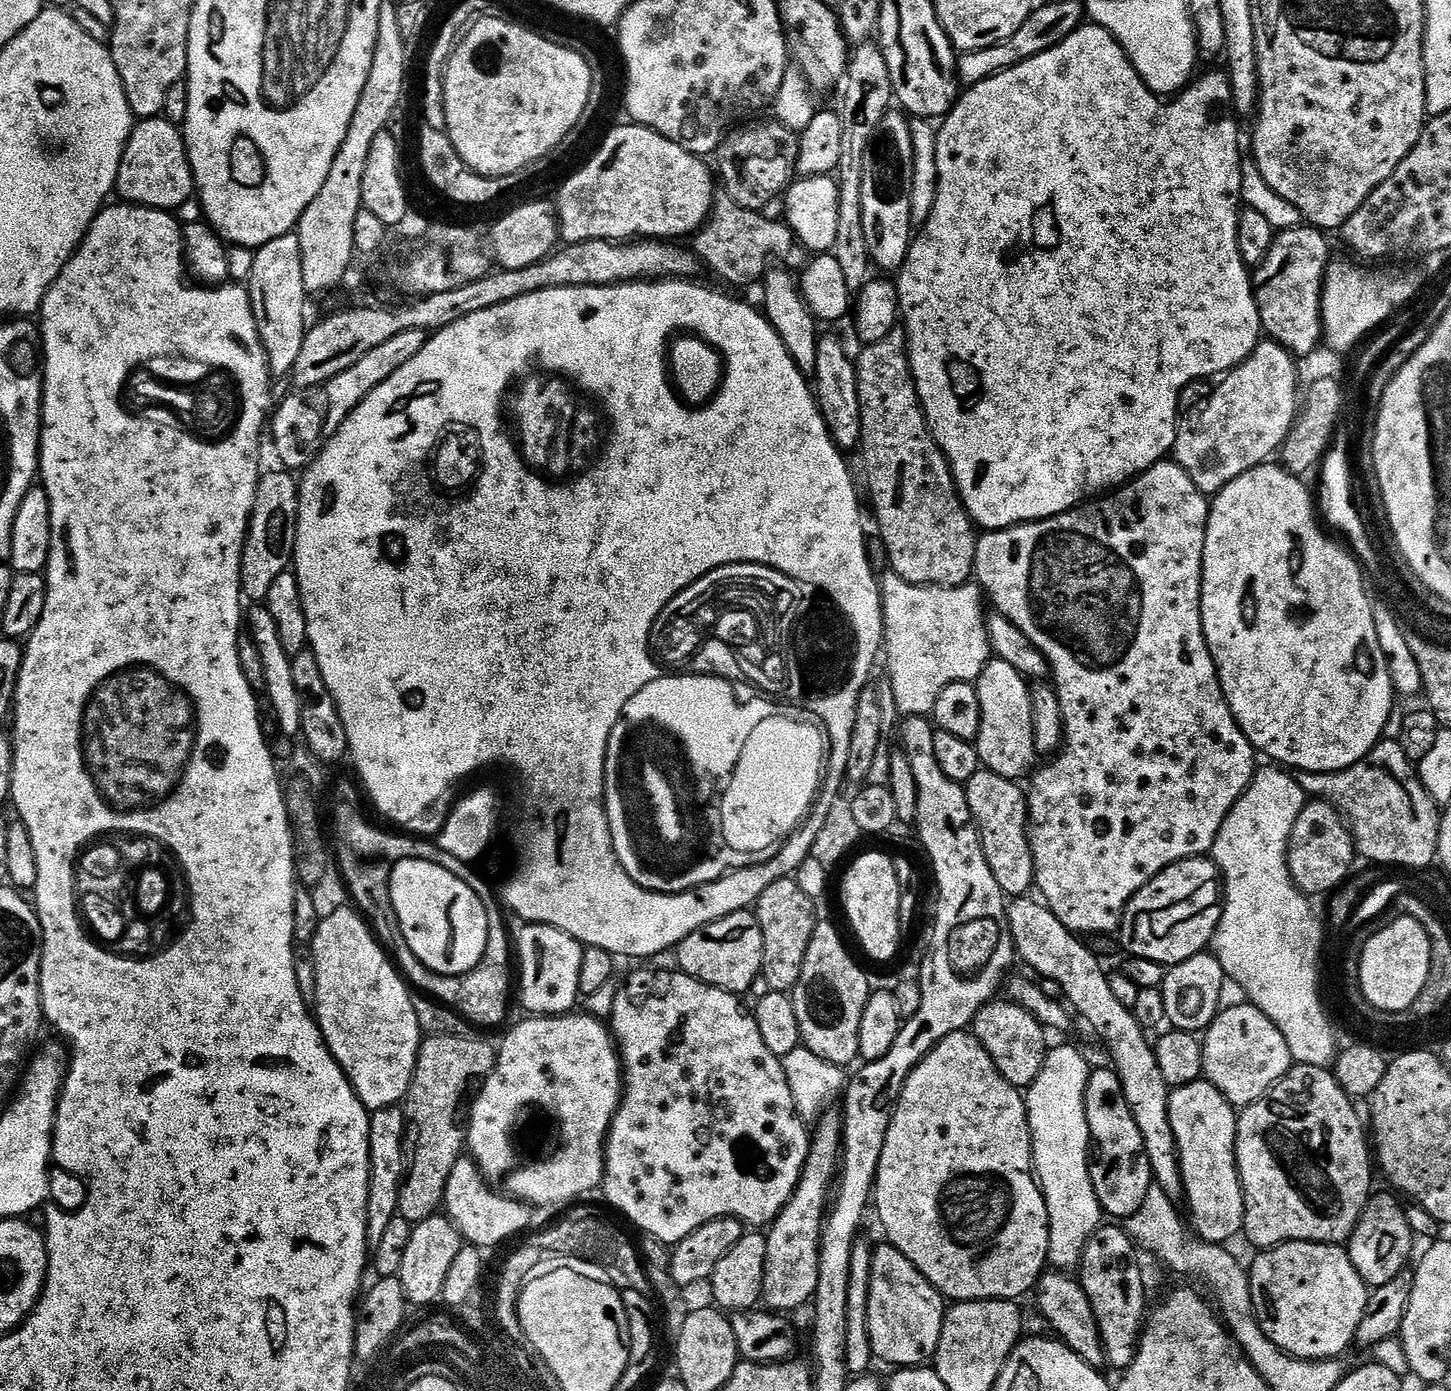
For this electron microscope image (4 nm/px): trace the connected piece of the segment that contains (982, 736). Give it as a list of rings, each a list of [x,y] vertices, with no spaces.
[[[989,662],[982,670],[980,679],[975,681],[978,702],[982,706],[982,726],[974,743],[978,754],[986,761],[987,771],[1007,780],[1019,781],[1020,776],[1029,775],[1028,767],[1038,760],[1034,746],[1034,714],[1028,693],[1030,684],[1013,668],[1007,669],[1009,680],[1000,676],[992,684],[995,667],[995,663]]]

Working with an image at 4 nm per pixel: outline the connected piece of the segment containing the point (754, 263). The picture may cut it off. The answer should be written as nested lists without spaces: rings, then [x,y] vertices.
[[[726,194],[721,195],[712,205],[712,212],[708,215],[707,222],[695,232],[690,240],[690,248],[695,253],[696,259],[706,269],[721,276],[728,284],[733,284],[736,288],[748,288],[751,284],[759,285],[769,271],[771,262],[775,256],[788,256],[792,252],[792,247],[797,247],[798,241],[792,229],[788,227],[783,219],[771,220],[764,212],[746,210],[738,206]]]

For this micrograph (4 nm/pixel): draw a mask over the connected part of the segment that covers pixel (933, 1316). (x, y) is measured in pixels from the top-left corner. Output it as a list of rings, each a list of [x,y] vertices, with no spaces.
[[[881,1242],[873,1251],[869,1294],[869,1338],[872,1355],[900,1368],[924,1366],[935,1357],[942,1338],[945,1297],[894,1245]]]

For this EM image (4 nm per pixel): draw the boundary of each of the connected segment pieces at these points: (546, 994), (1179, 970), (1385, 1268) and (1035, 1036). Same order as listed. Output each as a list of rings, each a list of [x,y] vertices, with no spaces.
[[[525,923],[520,937],[515,937],[514,948],[518,953],[518,1000],[536,1016],[563,1016],[571,1013],[576,999],[581,999],[579,975],[585,945],[570,934],[549,924]]]
[[[1207,951],[1190,957],[1180,965],[1169,967],[1160,988],[1162,1002],[1165,1003],[1165,1021],[1177,1032],[1203,1033],[1214,1022],[1216,1013],[1221,1011],[1224,984],[1226,977],[1222,966],[1216,961],[1215,955]]]
[[[1373,1195],[1364,1207],[1356,1229],[1352,1231],[1352,1237],[1346,1242],[1348,1256],[1354,1262],[1358,1274],[1365,1284],[1372,1288],[1386,1286],[1386,1282],[1398,1278],[1401,1272],[1409,1267],[1410,1261],[1413,1259],[1414,1237],[1410,1230],[1410,1222],[1404,1213],[1405,1205],[1399,1204],[1395,1200],[1397,1197],[1392,1196]]]
[[[997,998],[982,1006],[982,1010],[978,1010],[970,1028],[978,1042],[982,1042],[986,1054],[990,1054],[1002,1078],[1010,1082],[1010,1086],[1021,1090],[1031,1088],[1050,1051],[1050,1043],[1048,1044],[1047,1038],[1044,1037],[1046,1029],[1043,1024],[1038,1023],[1029,1012],[1022,1010],[1022,1006],[1004,998]]]

